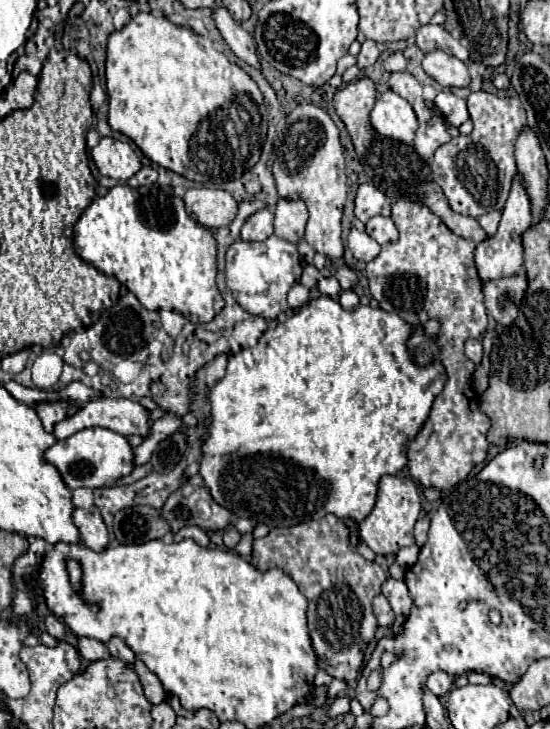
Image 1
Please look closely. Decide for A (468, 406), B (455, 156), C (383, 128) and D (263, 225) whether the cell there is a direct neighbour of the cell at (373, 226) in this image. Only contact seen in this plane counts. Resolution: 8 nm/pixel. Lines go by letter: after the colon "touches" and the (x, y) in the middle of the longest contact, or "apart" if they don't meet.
A: touches (396, 229)
B: apart
C: apart
D: apart

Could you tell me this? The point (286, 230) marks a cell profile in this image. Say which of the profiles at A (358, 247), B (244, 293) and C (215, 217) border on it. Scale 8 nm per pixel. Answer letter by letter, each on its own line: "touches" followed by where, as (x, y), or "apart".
A: apart
B: touches (285, 239)
C: apart

